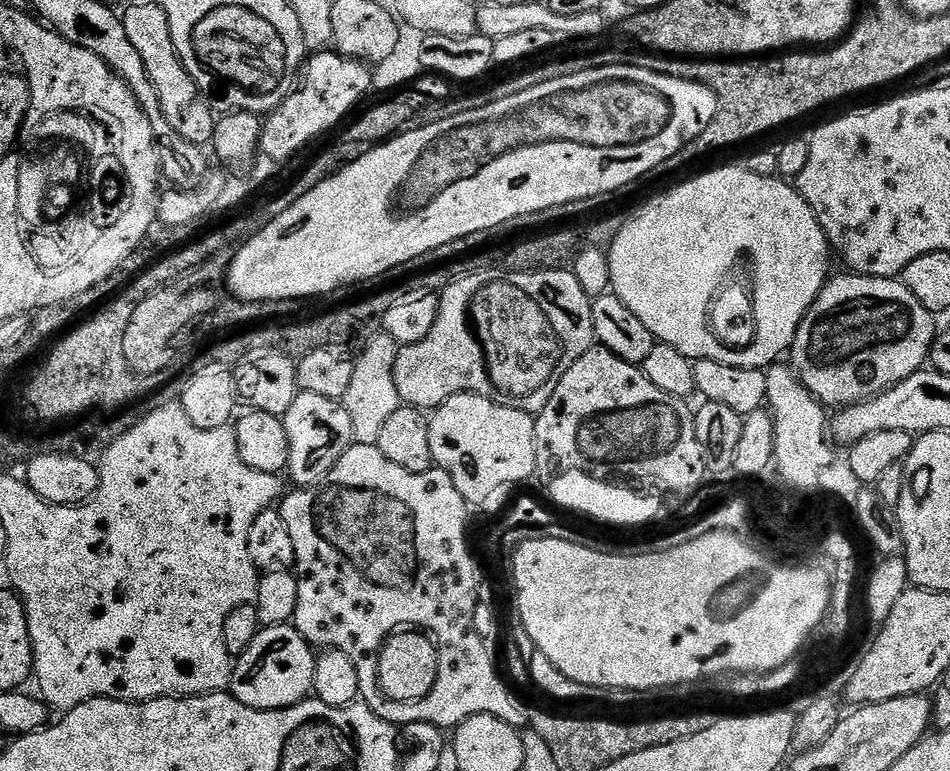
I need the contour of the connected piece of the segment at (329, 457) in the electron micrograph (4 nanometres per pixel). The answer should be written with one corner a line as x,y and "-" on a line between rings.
297,391
294,402
290,402
290,410
286,410
282,419
286,426
286,438
290,438
286,476
289,481
293,480
293,485
301,488
308,488
326,478
326,474
334,470
338,458
342,458
342,454
354,443
350,414
346,414
343,403
322,398
322,394

